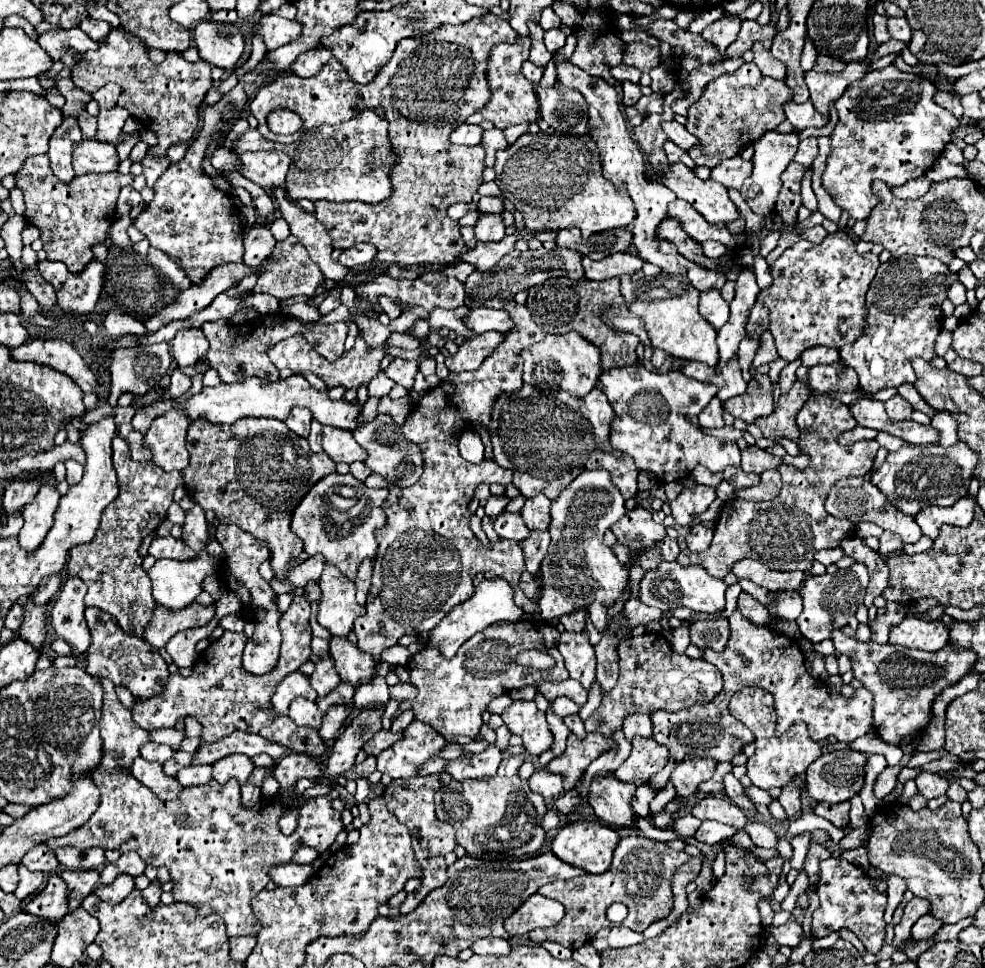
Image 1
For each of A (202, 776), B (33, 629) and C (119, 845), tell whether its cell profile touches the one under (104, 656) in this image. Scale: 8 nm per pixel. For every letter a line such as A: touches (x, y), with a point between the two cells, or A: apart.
A: apart
B: apart
C: touches (106, 678)

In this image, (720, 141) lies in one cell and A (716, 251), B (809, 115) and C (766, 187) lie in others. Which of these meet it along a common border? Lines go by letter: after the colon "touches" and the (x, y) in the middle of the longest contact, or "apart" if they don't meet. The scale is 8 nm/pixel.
A: apart
B: touches (783, 107)
C: touches (764, 134)

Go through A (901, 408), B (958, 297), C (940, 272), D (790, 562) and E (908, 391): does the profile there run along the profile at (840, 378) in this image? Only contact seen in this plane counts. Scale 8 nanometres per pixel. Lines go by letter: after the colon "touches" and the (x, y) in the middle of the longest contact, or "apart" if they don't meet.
A: apart
B: apart
C: touches (854, 372)
D: touches (824, 393)
E: apart

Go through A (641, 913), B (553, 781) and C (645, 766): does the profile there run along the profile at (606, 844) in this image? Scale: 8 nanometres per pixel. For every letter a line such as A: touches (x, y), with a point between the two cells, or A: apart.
A: touches (611, 860)
B: apart
C: apart

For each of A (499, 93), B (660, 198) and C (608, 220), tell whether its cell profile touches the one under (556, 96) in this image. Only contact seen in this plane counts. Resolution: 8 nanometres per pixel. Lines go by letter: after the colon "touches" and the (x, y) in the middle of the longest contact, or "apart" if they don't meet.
A: touches (537, 101)
B: touches (584, 98)
C: touches (567, 133)

